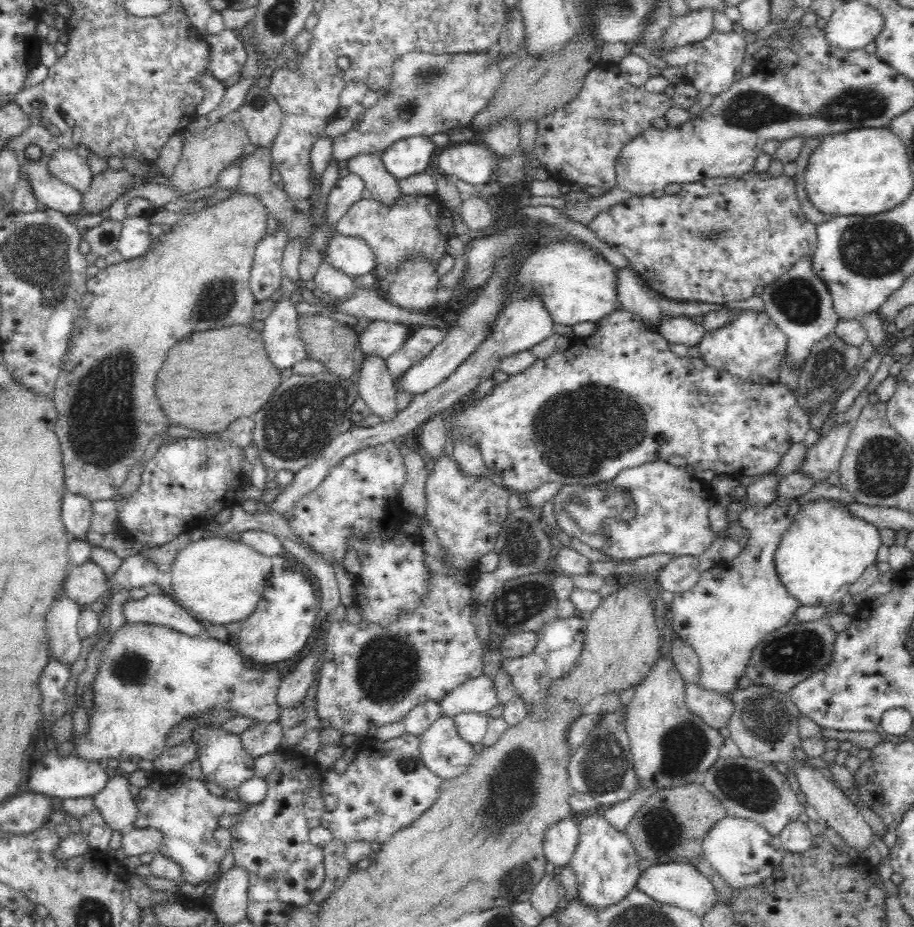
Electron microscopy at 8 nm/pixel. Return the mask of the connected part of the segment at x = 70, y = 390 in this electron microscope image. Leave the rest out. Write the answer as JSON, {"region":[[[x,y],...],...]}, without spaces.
{"region":[[[234,193],[232,196],[221,197],[221,200],[206,204],[202,210],[186,215],[182,220],[171,226],[171,231],[162,233],[159,236],[157,245],[141,257],[131,260],[120,261],[113,265],[107,265],[106,268],[100,269],[94,278],[87,280],[86,292],[82,296],[82,303],[77,312],[77,316],[73,318],[73,330],[70,334],[68,348],[64,355],[61,372],[55,384],[55,393],[53,396],[54,408],[58,411],[57,423],[55,431],[61,446],[62,467],[64,467],[64,484],[68,492],[84,496],[92,503],[98,500],[114,498],[120,493],[122,483],[128,478],[133,467],[135,467],[142,458],[144,450],[150,440],[169,425],[169,418],[166,413],[162,412],[160,402],[156,398],[156,390],[154,390],[154,382],[158,370],[164,364],[166,352],[182,338],[186,338],[193,331],[210,330],[224,328],[224,326],[232,326],[236,324],[248,325],[253,320],[253,310],[257,301],[251,291],[249,285],[249,276],[254,258],[254,248],[256,242],[262,238],[262,234],[266,234],[266,216],[268,211],[260,202],[260,199],[254,195],[246,193]]]}

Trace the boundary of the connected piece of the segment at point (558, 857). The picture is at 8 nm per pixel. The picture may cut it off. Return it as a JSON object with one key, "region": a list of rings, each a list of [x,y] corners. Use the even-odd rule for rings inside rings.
{"region":[[[568,817],[548,826],[542,840],[547,862],[566,867],[578,842],[578,825]]]}

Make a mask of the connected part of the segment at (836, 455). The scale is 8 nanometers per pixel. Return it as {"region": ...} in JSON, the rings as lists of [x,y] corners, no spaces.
{"region":[[[846,422],[845,424],[833,427],[826,436],[820,436],[812,446],[806,447],[805,457],[797,471],[812,477],[814,485],[826,482],[830,474],[837,472],[838,465],[848,442],[848,437],[851,435],[851,429],[850,423]]]}

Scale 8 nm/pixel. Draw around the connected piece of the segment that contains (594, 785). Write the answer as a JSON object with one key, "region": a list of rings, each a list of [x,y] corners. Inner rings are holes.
{"region":[[[620,702],[620,709],[615,711],[596,711],[596,724],[587,732],[584,742],[571,754],[566,764],[569,786],[573,791],[590,795],[601,809],[628,799],[639,786],[634,759],[631,753],[631,742],[626,730],[627,705]]]}

